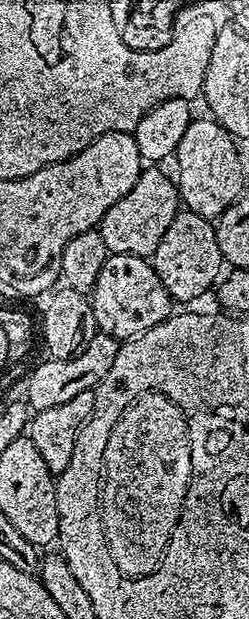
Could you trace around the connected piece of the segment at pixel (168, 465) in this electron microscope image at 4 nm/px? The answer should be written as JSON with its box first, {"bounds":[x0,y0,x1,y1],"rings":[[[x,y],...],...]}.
{"bounds":[84,391,190,574],"rings":[[[149,391],[126,406],[107,440],[105,466],[98,471],[96,511],[84,515],[101,533],[105,554],[109,554],[109,562],[113,562],[113,570],[117,570],[117,574],[143,574],[153,566],[153,562],[161,562],[171,544],[169,530],[177,516],[190,468],[189,429],[183,412],[173,401],[164,394]]]}

